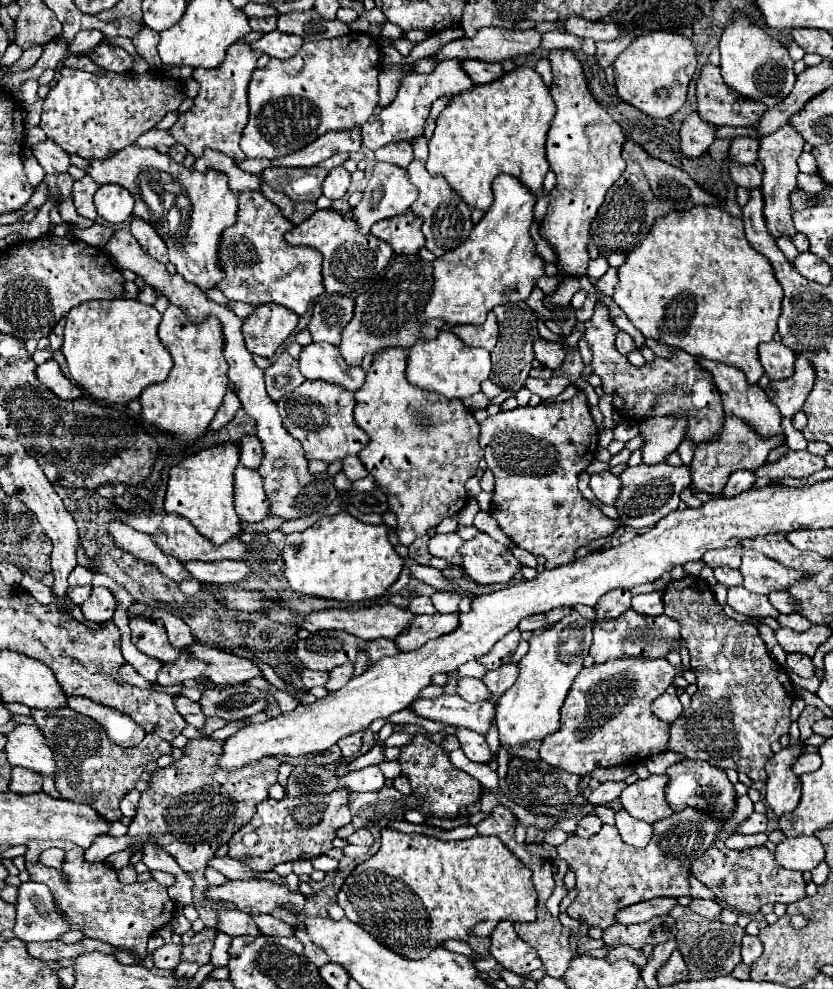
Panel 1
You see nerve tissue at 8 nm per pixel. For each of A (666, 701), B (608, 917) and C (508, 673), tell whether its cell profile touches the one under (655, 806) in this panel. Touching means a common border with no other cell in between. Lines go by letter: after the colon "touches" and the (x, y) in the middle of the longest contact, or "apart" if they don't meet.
A: apart
B: touches (662, 819)
C: apart

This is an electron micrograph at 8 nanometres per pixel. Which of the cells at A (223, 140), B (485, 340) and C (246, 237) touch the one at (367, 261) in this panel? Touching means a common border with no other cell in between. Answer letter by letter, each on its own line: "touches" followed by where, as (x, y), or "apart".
A: apart
B: apart
C: touches (309, 247)

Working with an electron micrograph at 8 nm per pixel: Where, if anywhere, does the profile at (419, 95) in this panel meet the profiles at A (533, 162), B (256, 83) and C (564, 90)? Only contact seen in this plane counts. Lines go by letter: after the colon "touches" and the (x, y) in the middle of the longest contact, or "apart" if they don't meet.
A: touches (463, 92)
B: touches (367, 120)
C: apart

